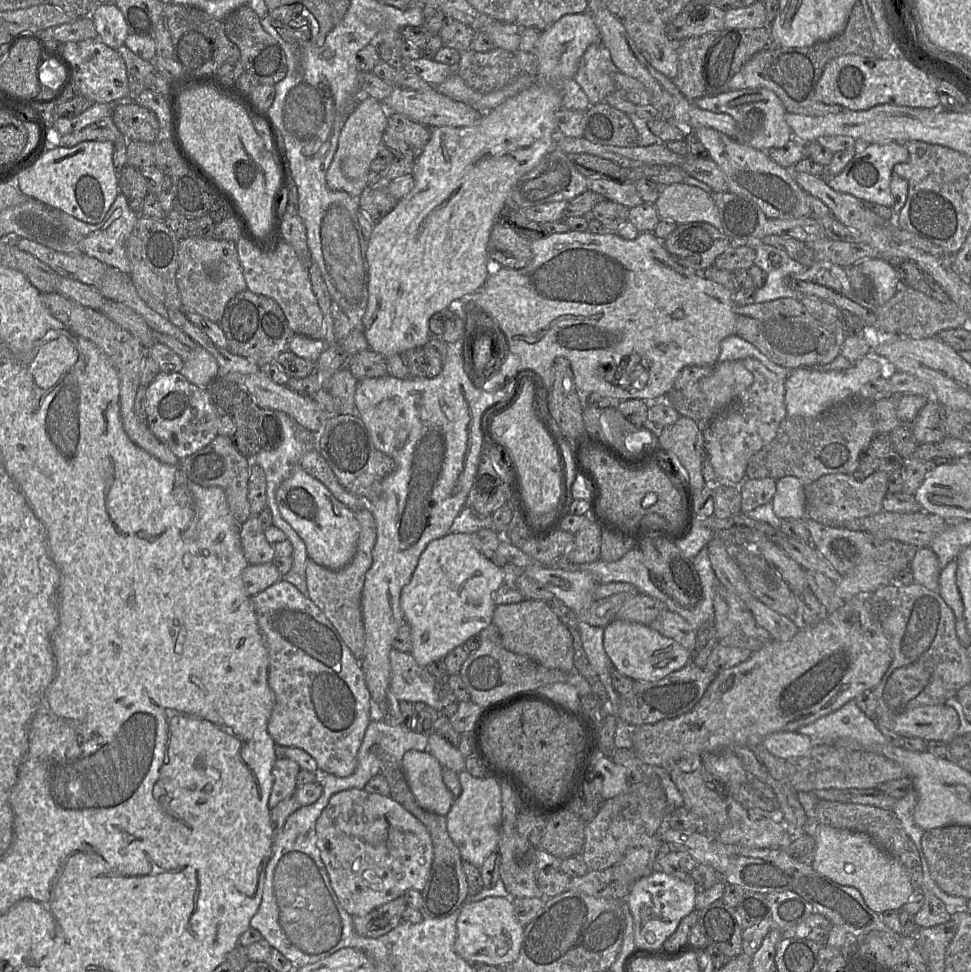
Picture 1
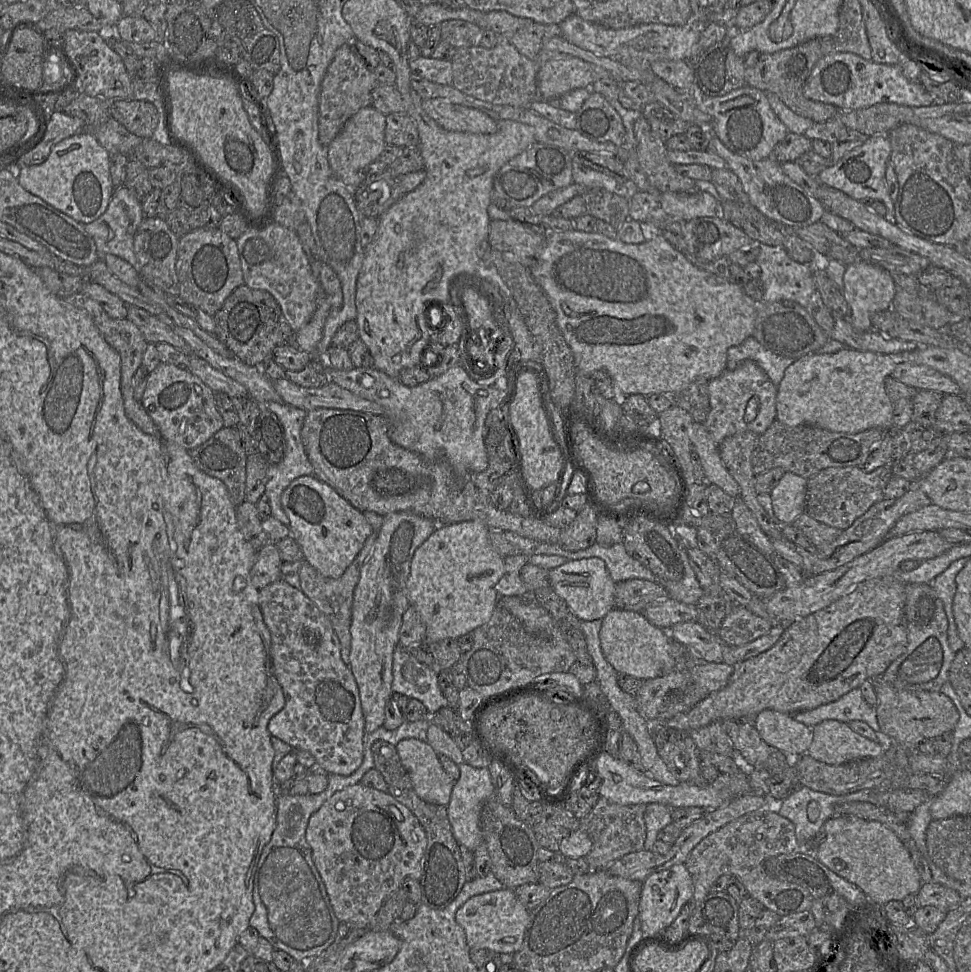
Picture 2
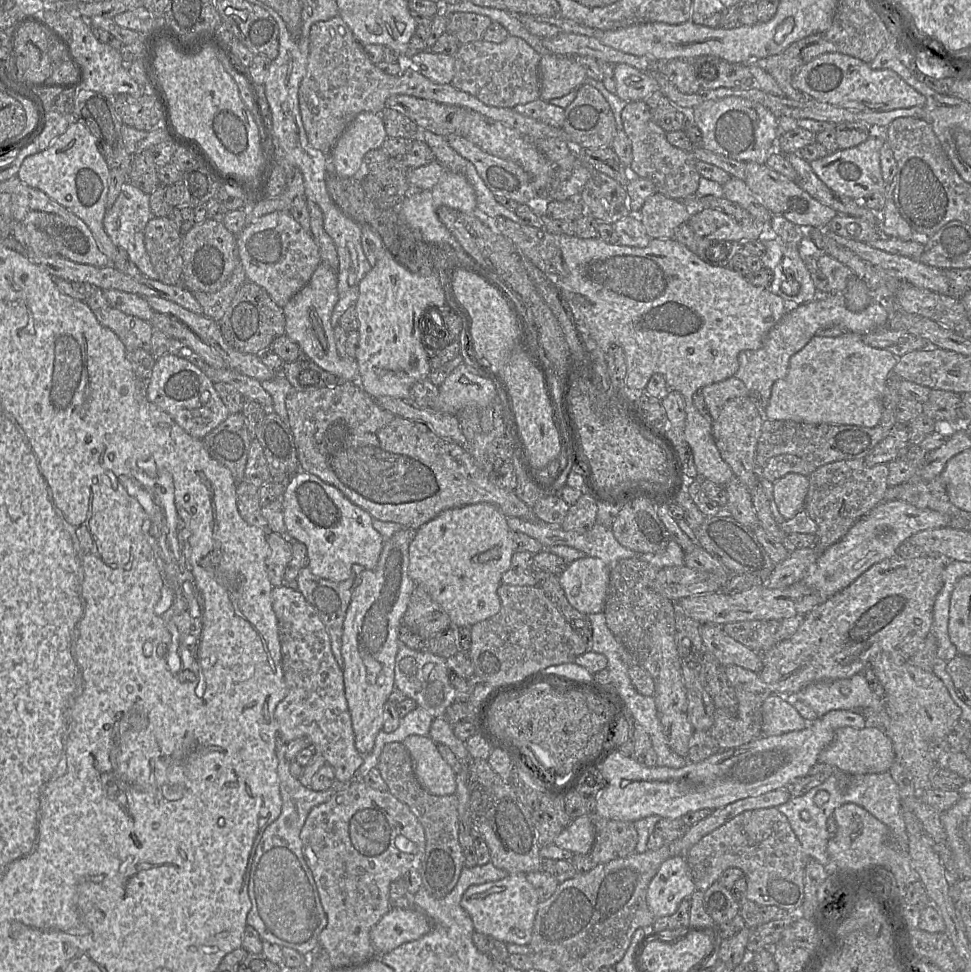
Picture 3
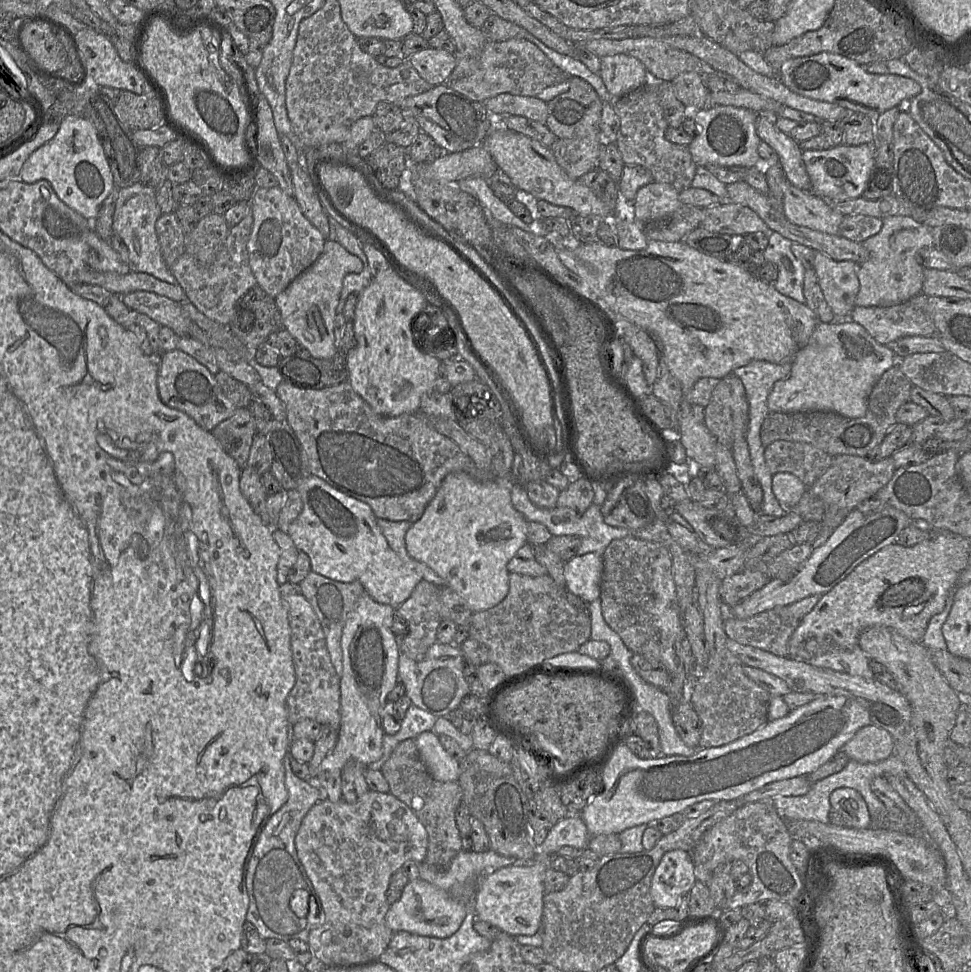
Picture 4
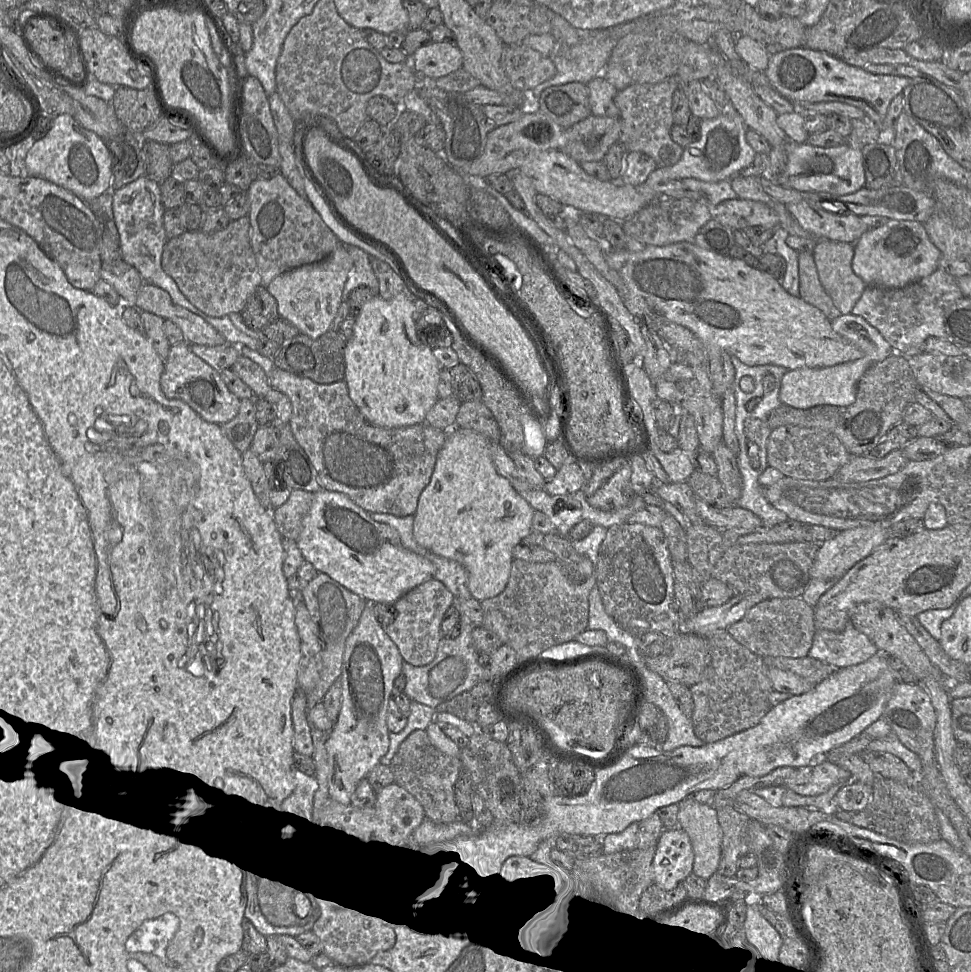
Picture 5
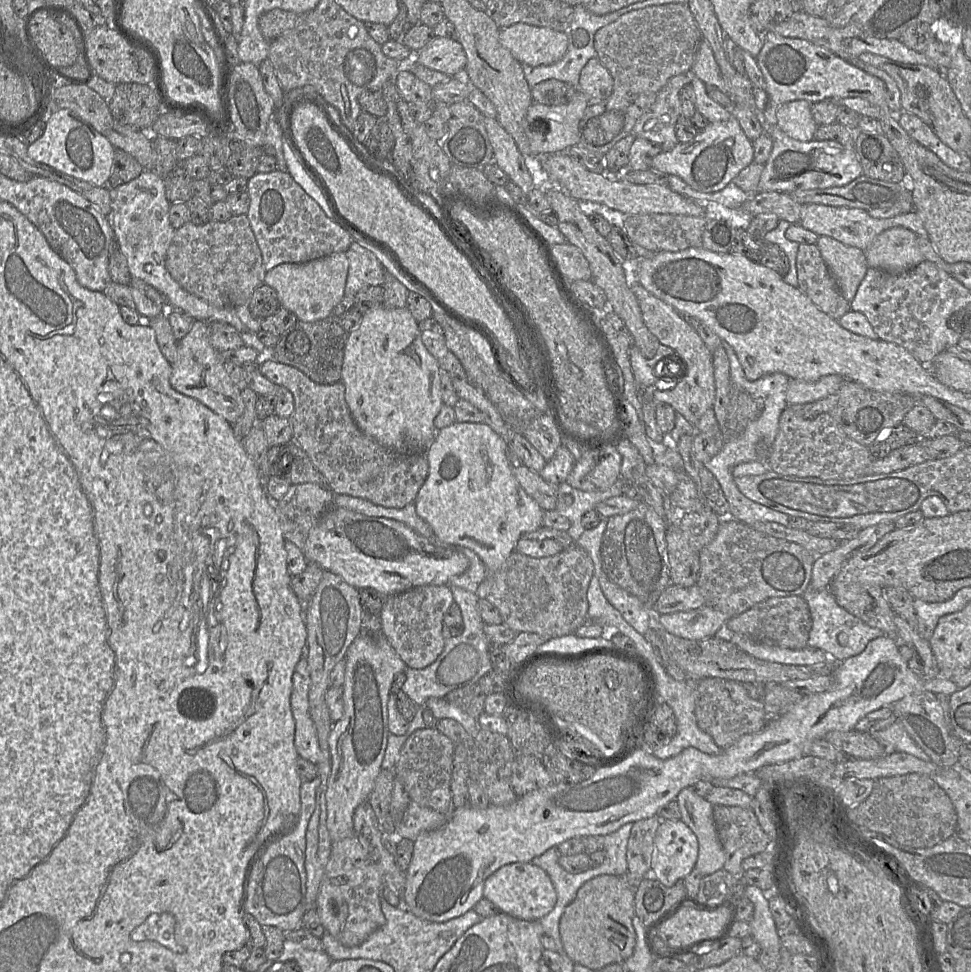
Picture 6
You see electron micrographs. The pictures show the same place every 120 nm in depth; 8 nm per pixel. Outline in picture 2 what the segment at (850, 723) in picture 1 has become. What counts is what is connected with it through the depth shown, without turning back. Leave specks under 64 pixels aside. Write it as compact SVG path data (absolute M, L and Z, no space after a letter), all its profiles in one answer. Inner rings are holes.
M859 687L835 701L810 710L798 711L793 716L795 720L811 728L824 720L838 720L845 723L859 720L867 723L875 732L880 732L876 709L864 700Z

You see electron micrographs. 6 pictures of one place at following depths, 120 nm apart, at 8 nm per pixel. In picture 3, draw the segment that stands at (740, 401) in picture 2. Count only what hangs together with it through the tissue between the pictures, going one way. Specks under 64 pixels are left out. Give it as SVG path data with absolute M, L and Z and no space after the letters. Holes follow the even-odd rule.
M734 376L701 389L708 413L712 420L718 418L725 403L734 398L750 396L745 384Z

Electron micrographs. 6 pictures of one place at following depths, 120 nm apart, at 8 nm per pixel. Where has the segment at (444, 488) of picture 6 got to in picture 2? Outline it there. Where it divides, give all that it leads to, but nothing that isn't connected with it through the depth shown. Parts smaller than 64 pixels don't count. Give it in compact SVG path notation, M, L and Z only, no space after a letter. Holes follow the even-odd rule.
M471 520L452 524L442 524L438 525L435 531L415 550L411 560L410 574L406 582L406 588L409 604L416 609L421 620L425 624L426 644L432 645L446 638L458 639L469 632L473 632L476 628L490 620L499 599L495 586L505 573L505 562L504 557L497 553L491 546L489 532L490 529L480 521Z

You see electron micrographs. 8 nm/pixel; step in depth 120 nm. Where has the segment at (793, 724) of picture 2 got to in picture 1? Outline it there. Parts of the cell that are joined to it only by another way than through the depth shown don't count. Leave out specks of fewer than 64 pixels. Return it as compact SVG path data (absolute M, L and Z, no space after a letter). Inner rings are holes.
M782 731L766 735L762 745L774 756L784 760L806 755L814 741L798 731Z

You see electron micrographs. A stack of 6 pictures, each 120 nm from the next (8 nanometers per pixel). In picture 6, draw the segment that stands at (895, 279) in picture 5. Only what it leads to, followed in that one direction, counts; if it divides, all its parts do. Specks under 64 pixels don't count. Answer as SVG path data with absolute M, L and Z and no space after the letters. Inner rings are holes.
M902 227L884 230L864 252L869 268L881 269L892 274L907 272L925 261L916 235Z

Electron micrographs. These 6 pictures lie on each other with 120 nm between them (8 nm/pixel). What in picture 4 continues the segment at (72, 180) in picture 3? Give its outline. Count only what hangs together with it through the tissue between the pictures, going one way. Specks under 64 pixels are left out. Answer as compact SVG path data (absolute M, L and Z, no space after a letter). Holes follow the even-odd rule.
M73 114L63 118L51 140L30 154L22 165L19 179L25 183L47 181L63 203L91 223L96 219L101 204L115 187L94 125L85 117Z

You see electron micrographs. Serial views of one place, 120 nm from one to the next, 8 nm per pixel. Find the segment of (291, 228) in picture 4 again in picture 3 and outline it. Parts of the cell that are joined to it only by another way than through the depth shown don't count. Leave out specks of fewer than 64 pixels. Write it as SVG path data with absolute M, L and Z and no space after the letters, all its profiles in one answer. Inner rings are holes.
M275 211L249 222L237 235L237 248L247 281L264 288L281 308L310 281L322 262L312 235L289 211Z

